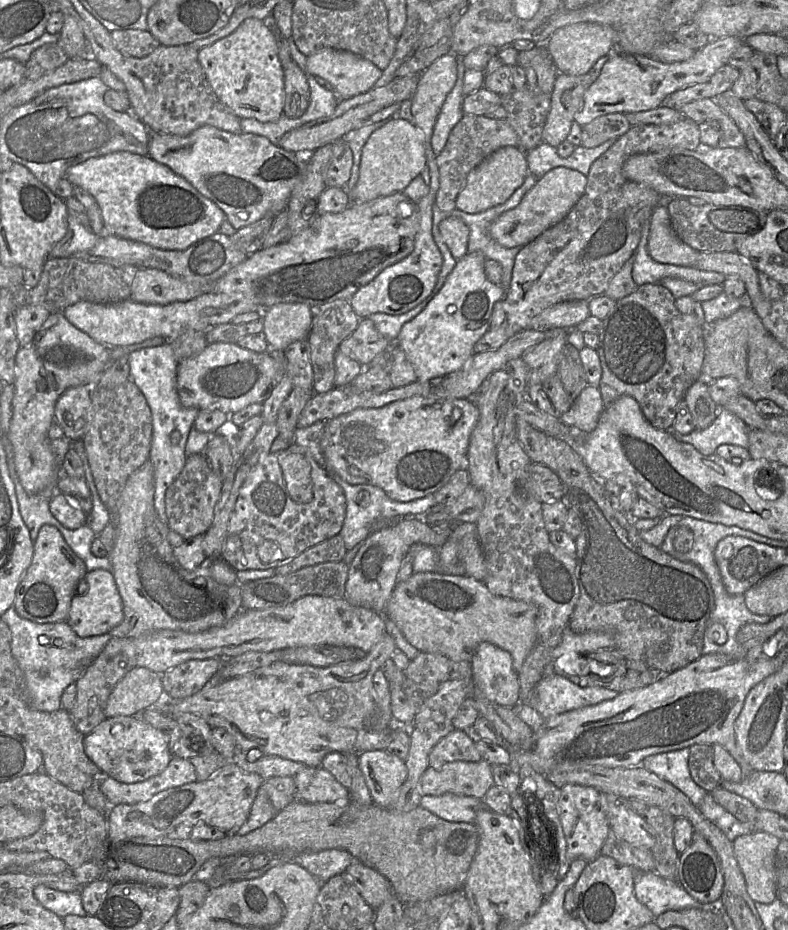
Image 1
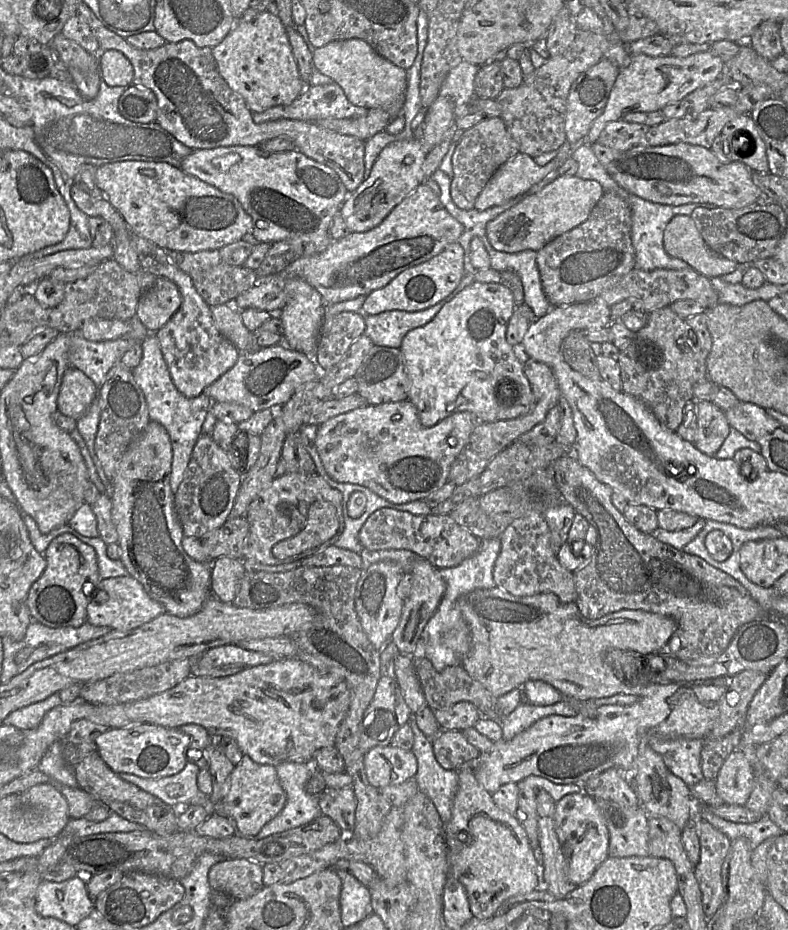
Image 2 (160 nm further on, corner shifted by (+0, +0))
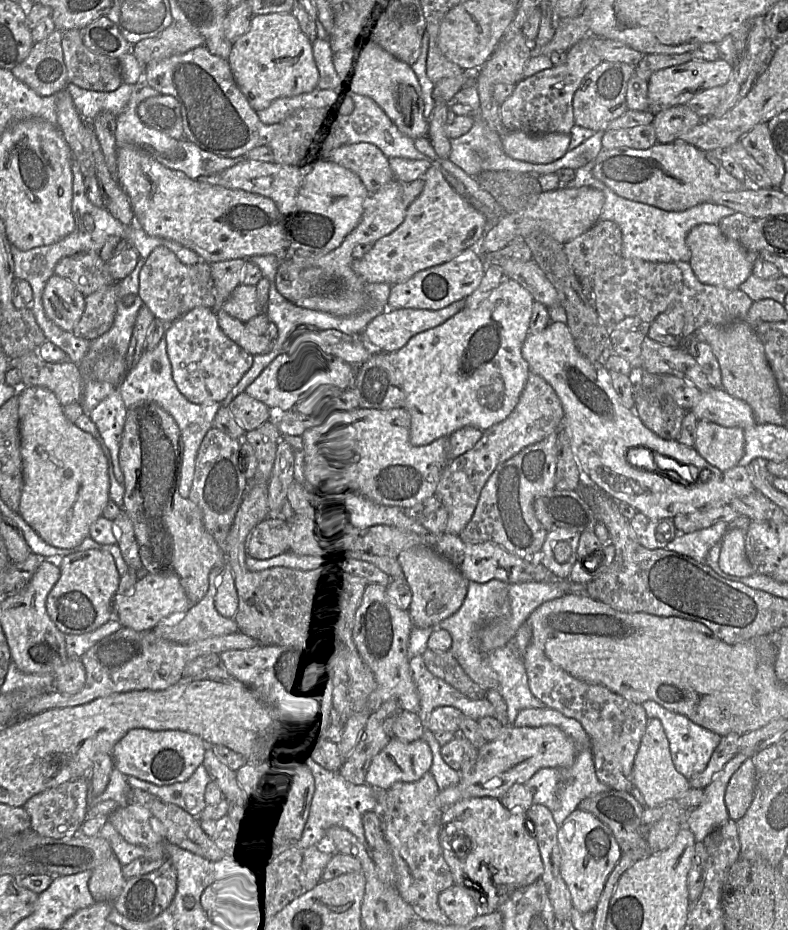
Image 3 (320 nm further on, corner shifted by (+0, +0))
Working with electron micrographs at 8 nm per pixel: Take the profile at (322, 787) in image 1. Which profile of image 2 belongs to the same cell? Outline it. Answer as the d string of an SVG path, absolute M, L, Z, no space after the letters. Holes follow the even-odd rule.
M352 787L327 788L318 795L318 800L322 814L330 817L345 836L350 836L354 831L357 808Z

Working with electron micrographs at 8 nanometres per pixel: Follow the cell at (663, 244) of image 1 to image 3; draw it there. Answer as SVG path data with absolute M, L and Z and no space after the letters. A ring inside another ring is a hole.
M699 224L693 227L687 234L686 244L691 252L689 264L697 279L704 284L738 289L753 272L747 250L739 242L726 237L718 225Z

